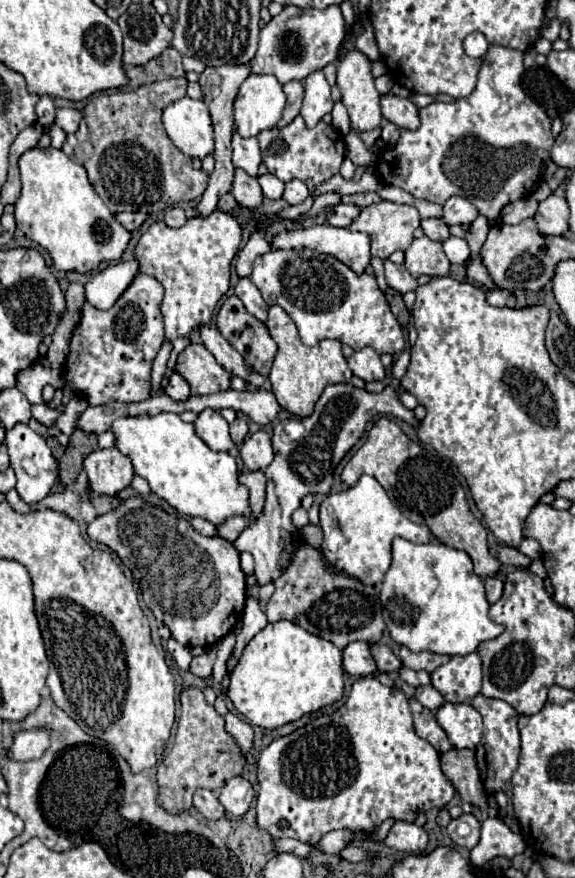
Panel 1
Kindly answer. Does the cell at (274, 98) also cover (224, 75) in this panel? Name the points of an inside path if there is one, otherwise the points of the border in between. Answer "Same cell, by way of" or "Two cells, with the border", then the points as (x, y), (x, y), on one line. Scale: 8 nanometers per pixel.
Two cells, with the border (234, 131), (232, 121), (233, 102), (239, 93), (241, 84), (252, 73)

